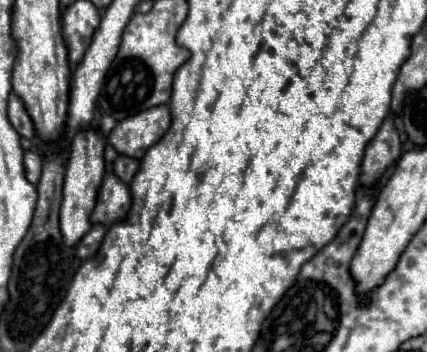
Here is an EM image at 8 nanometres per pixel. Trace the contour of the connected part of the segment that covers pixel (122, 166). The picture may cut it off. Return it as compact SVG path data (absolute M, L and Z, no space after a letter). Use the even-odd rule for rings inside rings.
M119 155L119 157L115 159L113 167L115 167L115 175L117 175L123 183L129 185L129 183L133 181L135 173L139 171L139 161L137 161L137 159L131 159L131 157L125 157L125 155Z

